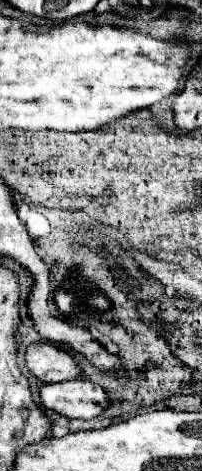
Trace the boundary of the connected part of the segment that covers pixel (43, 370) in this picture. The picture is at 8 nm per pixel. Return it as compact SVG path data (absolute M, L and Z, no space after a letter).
M49 341L29 345L25 363L31 369L31 373L43 383L71 381L83 375L83 369L77 365L75 357Z

